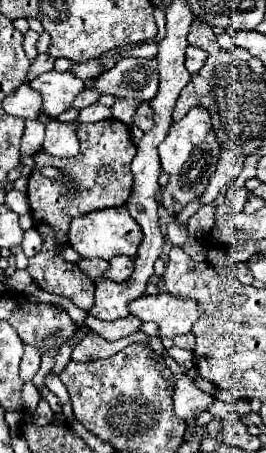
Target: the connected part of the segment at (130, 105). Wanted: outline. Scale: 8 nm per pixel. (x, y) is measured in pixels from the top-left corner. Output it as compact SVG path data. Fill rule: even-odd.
M116 98L114 106L112 106L114 118L116 118L116 120L120 120L120 122L124 122L126 126L130 126L130 124L132 124L132 116L134 116L134 112L138 110L138 106L140 106L140 102L136 102L136 100Z

